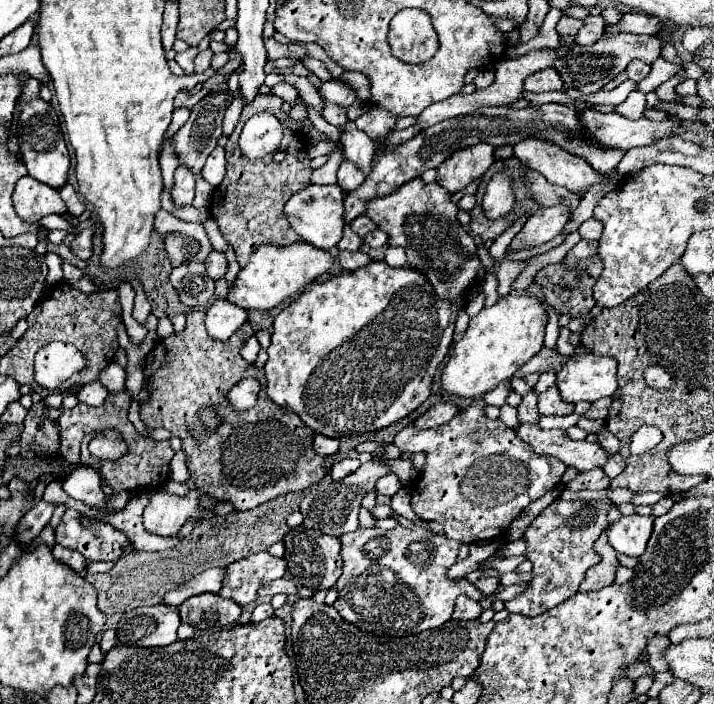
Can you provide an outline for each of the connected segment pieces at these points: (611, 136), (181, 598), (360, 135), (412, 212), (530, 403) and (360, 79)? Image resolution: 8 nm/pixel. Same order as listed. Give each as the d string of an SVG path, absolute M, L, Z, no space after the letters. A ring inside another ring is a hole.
M583 110L583 124L587 124L587 136L591 140L605 144L609 148L623 148L631 150L635 146L647 146L655 140L659 142L665 136L673 136L679 128L679 118L667 116L663 120L651 120L641 116L631 120L621 114L603 114L597 110Z
M209 568L207 572L195 576L193 580L189 580L185 584L181 584L173 592L167 592L163 602L171 604L171 606L179 606L191 596L197 596L197 594L203 594L203 592L219 592L221 586L223 586L225 574L227 574L225 568Z
M349 122L341 132L341 144L345 158L353 162L363 174L369 174L375 156L375 142L365 136L365 132L357 130L353 122Z
M421 178L403 184L403 188L391 196L371 200L365 210L377 228L389 236L389 246L403 246L407 250L407 266L423 274L445 300L463 298L465 292L477 286L485 276L477 254L477 242L467 228L459 224L457 212L457 204L443 186L437 182L423 184Z
M529 392L527 396L523 396L523 402L517 406L517 414L519 414L519 422L537 422L539 412L537 412L537 396L535 392Z
M343 72L339 78L335 78L343 84L347 84L351 90L357 90L357 98L359 100L367 100L369 98L369 80L363 74L357 72Z

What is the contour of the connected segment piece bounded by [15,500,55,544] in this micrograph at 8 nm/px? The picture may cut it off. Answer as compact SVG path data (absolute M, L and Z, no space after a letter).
M39 500L39 502L35 504L35 508L31 508L31 510L21 518L21 522L17 524L17 528L15 528L17 540L19 540L21 544L31 542L31 540L47 526L47 522L51 520L53 510L55 510L55 504L45 502L45 500Z

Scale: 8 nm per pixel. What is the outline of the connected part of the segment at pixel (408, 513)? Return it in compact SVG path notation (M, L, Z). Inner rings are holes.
M409 487L401 488L397 492L397 494L395 494L391 498L390 505L397 514L403 516L408 520L416 521L419 519L419 517L413 511L413 508L410 502L411 494L406 489L409 489Z

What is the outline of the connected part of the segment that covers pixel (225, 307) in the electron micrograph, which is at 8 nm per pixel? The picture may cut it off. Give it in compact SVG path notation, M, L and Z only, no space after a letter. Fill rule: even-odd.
M215 300L207 308L205 326L211 336L217 340L227 340L237 328L241 328L247 320L247 310L231 304L229 300Z

